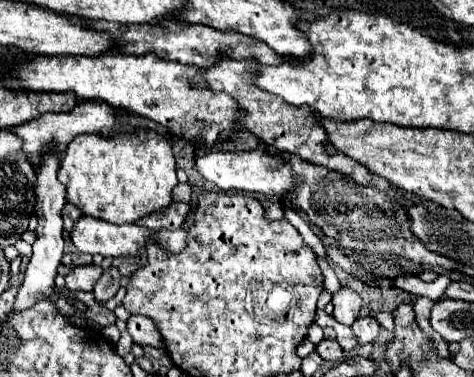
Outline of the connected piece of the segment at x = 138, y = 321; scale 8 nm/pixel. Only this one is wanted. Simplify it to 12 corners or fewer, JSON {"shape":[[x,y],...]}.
{"shape":[[133,315],[127,333],[139,345],[163,349],[161,333],[151,319]]}

